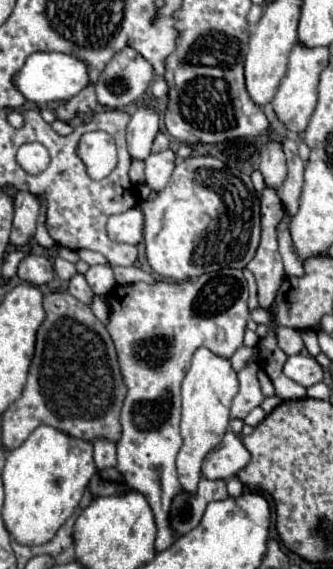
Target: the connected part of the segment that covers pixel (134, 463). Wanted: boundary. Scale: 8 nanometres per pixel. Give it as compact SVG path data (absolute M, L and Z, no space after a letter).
M222 268L218 272L202 274L196 280L186 282L136 282L130 286L116 286L110 292L110 324L106 326L116 350L118 362L122 368L124 382L128 386L128 396L122 406L120 424L122 438L118 442L118 472L124 476L126 484L146 496L150 508L156 516L158 536L156 536L156 552L170 548L176 540L176 534L170 534L170 522L166 522L166 514L170 514L170 502L174 494L178 494L180 482L176 476L176 454L182 446L180 436L180 384L190 366L192 354L196 348L208 348L220 358L232 358L232 354L242 346L246 322L248 322L248 284L242 276L242 270Z

